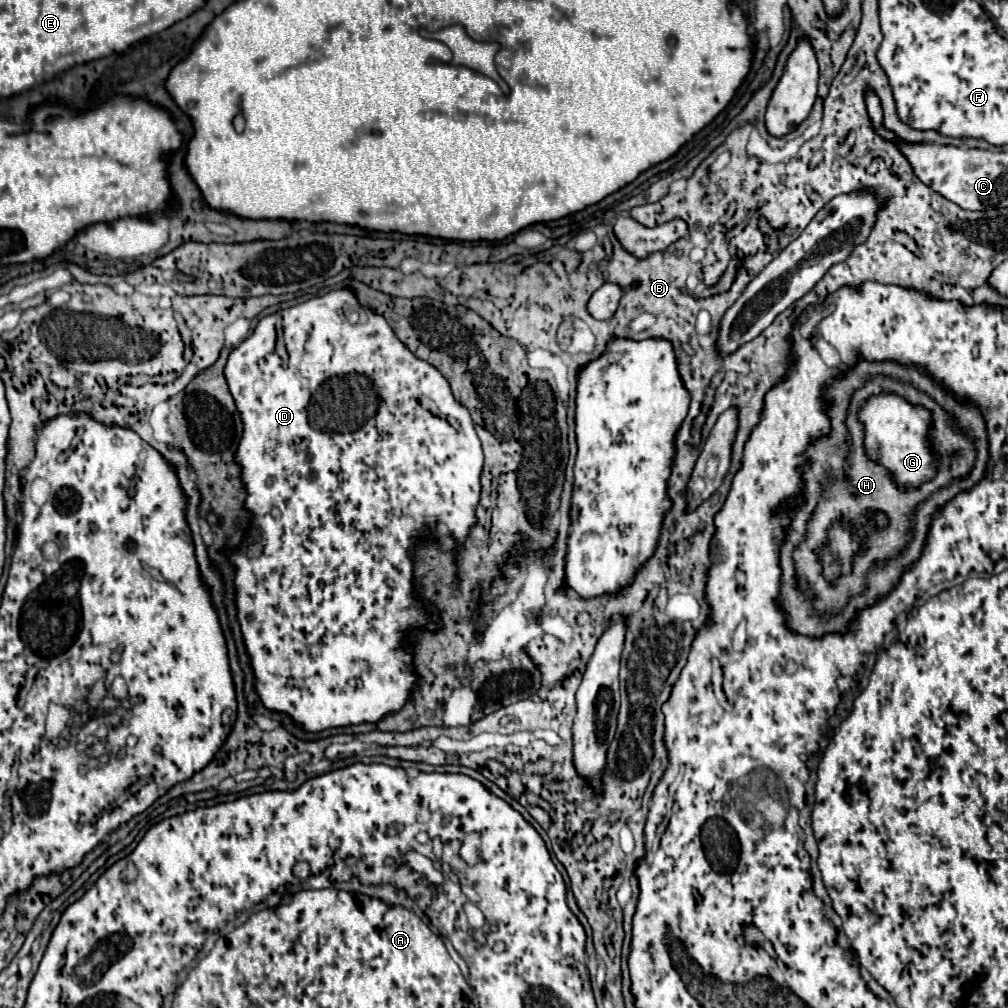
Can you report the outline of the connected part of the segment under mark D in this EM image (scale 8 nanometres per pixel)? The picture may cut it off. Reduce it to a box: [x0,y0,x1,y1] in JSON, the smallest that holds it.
[224,290,484,732]

